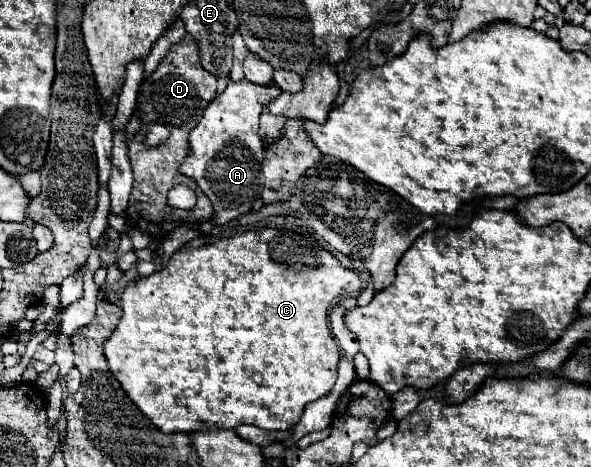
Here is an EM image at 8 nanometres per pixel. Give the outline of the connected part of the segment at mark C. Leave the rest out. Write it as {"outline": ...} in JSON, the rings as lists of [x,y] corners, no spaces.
{"outline":[[[263,228],[261,232],[247,230],[243,234],[223,238],[219,242],[201,248],[179,248],[169,258],[169,264],[163,270],[127,282],[121,294],[123,316],[119,326],[105,342],[105,358],[111,374],[119,380],[125,394],[163,432],[193,432],[209,426],[237,428],[241,424],[253,424],[263,430],[287,430],[291,428],[291,424],[299,422],[305,404],[319,400],[333,388],[337,380],[337,366],[341,354],[339,354],[339,344],[329,330],[327,314],[339,298],[345,298],[357,290],[361,290],[361,280],[353,270],[341,266],[337,258],[333,258],[325,248],[321,248],[311,238],[291,230],[277,230],[277,228]]]}

